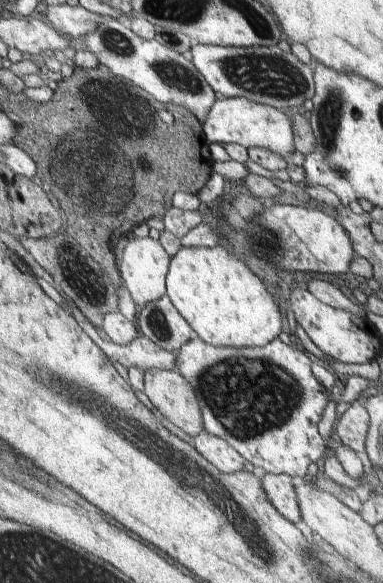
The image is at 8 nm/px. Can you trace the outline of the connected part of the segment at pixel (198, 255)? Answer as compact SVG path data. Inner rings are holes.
M183 247L173 258L167 277L167 294L192 325L195 336L222 347L266 347L282 333L282 311L276 297L268 291L266 283L248 269L248 265L228 247Z

